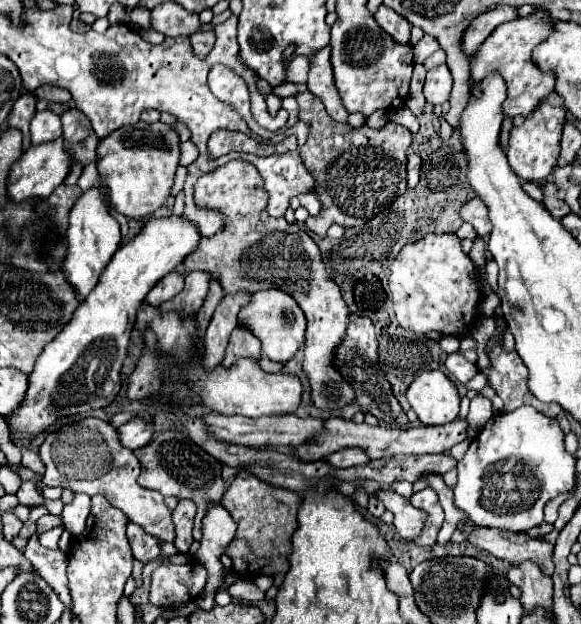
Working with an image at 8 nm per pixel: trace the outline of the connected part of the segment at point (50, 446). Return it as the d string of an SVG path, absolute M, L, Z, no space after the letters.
M84 418L80 424L64 426L60 432L50 432L40 446L40 458L46 464L46 472L42 478L46 486L70 488L88 496L100 494L114 508L120 508L132 522L142 526L148 534L168 542L174 540L174 524L170 518L170 510L164 504L164 496L138 484L140 462L132 450L120 444L118 428L112 426L112 422L100 418Z

